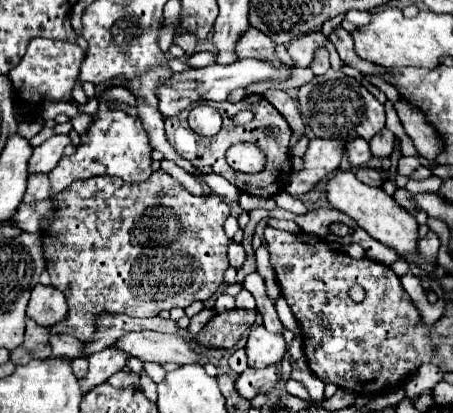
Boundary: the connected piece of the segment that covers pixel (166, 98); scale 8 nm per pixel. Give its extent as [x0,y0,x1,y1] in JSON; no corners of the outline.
[157,59,291,117]

